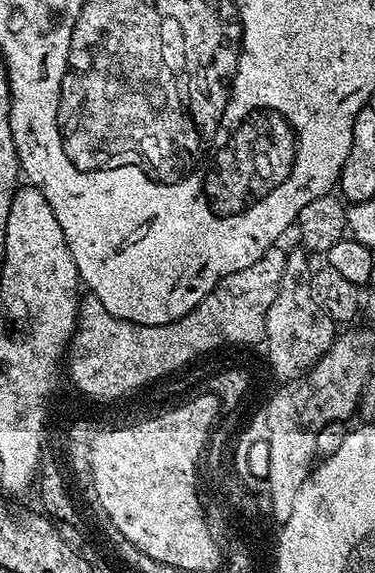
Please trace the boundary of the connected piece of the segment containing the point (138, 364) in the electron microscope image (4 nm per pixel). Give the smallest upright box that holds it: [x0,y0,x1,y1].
[70,248,287,395]

